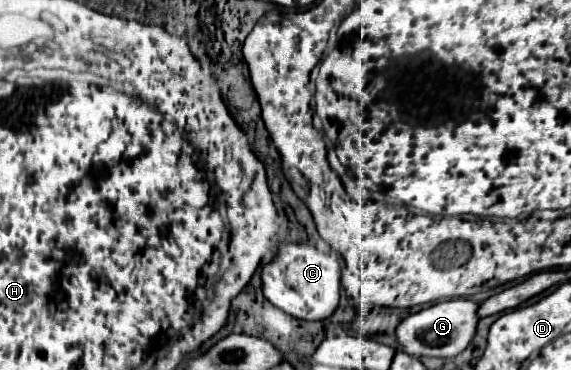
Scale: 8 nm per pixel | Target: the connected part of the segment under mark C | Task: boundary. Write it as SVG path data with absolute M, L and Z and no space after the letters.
M281 244L271 264L263 266L263 294L283 312L301 320L325 320L339 304L339 266L325 252L309 244Z

